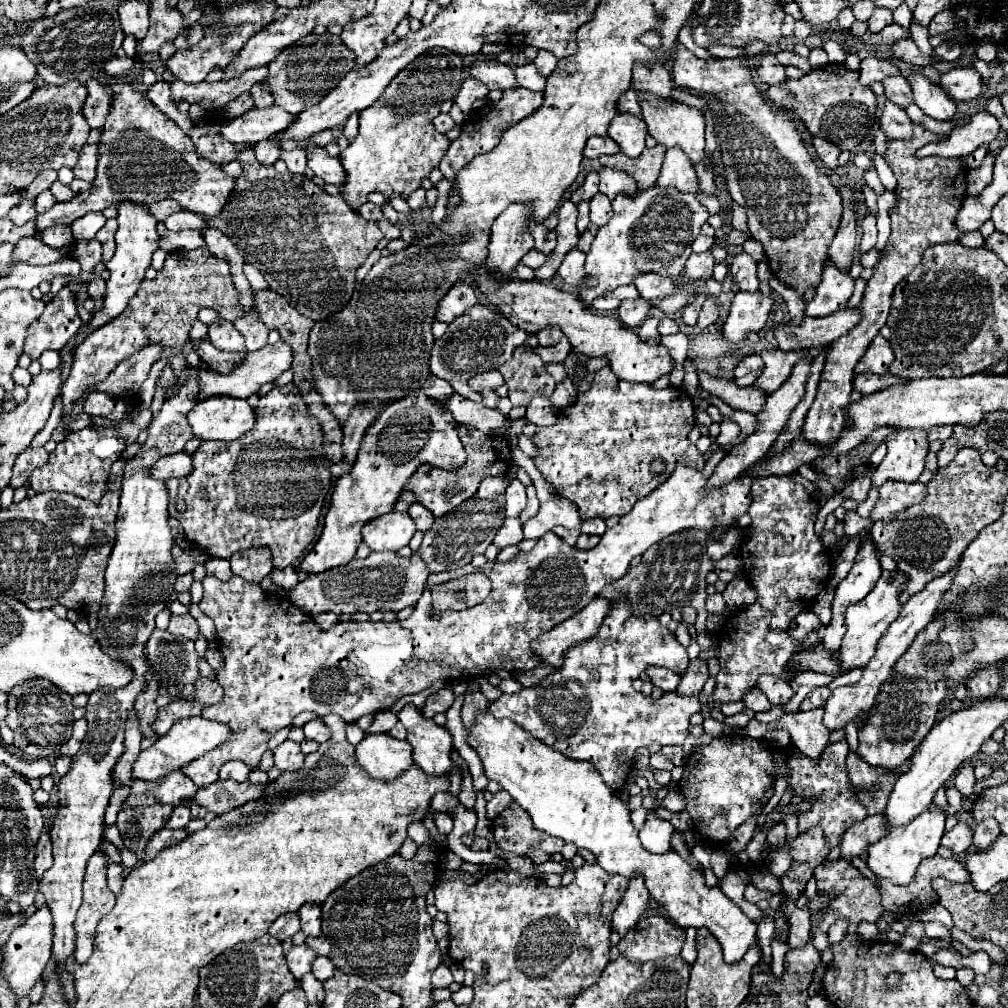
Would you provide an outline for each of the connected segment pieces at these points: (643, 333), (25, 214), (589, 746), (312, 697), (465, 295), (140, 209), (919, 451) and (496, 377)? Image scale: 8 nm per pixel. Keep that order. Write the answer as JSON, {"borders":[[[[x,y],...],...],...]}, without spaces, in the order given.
{"borders":[[[[649,316],[641,326],[639,326],[639,336],[643,338],[643,340],[647,340],[647,338],[657,338],[659,336],[659,332],[657,330],[659,320],[657,318],[653,318],[653,316]]],[[[21,200],[17,206],[13,206],[13,208],[11,208],[11,212],[9,212],[7,216],[9,216],[9,220],[11,220],[13,224],[23,226],[27,220],[35,218],[35,216],[37,216],[37,212],[35,212],[35,206],[33,206],[33,202],[31,202],[31,200]]],[[[621,598],[613,602],[593,638],[567,650],[559,670],[535,686],[521,688],[517,694],[503,694],[489,704],[489,712],[495,718],[513,720],[565,758],[591,762],[599,770],[603,782],[613,792],[621,792],[633,770],[631,762],[637,748],[649,746],[651,742],[663,746],[683,744],[689,734],[689,718],[701,710],[695,698],[667,692],[659,700],[651,700],[633,690],[631,684],[647,666],[665,666],[683,674],[685,662],[687,650],[675,636],[665,626],[659,626],[659,620],[641,620],[631,614],[627,598]]],[[[699,390],[699,392],[709,404],[717,406],[721,410],[721,414],[729,414],[737,424],[741,424],[741,436],[735,442],[731,442],[727,446],[719,446],[715,452],[711,452],[703,470],[677,466],[675,472],[661,486],[657,486],[657,490],[653,490],[653,494],[641,498],[641,502],[637,502],[629,514],[619,518],[619,524],[609,528],[603,534],[601,542],[591,550],[577,550],[575,546],[569,546],[567,542],[563,542],[555,532],[547,532],[543,538],[537,540],[537,544],[531,552],[517,552],[517,556],[513,560],[487,562],[481,568],[471,568],[471,572],[483,572],[493,584],[491,594],[481,604],[477,604],[473,608],[467,608],[461,612],[447,610],[447,612],[435,614],[433,606],[431,606],[431,592],[429,592],[429,588],[425,588],[419,602],[415,604],[413,614],[403,622],[399,622],[399,620],[389,622],[389,624],[371,622],[371,620],[367,620],[367,622],[339,622],[329,630],[321,630],[311,618],[299,622],[299,616],[303,616],[303,614],[301,614],[301,610],[297,610],[297,606],[293,606],[291,600],[279,598],[279,596],[269,596],[263,592],[263,588],[259,584],[245,582],[239,576],[233,576],[229,582],[221,582],[215,576],[205,576],[203,578],[205,594],[203,594],[203,600],[199,606],[215,622],[219,650],[223,654],[225,666],[221,670],[217,670],[217,682],[223,688],[223,698],[221,698],[221,702],[217,702],[213,706],[205,706],[205,710],[201,710],[201,716],[207,720],[223,722],[225,726],[229,726],[229,730],[233,730],[233,738],[231,738],[231,742],[223,742],[221,746],[217,746],[217,750],[211,750],[209,754],[203,754],[201,758],[189,762],[189,766],[183,766],[181,772],[187,774],[199,788],[205,788],[219,778],[219,768],[229,760],[241,760],[249,768],[257,768],[261,762],[261,756],[267,750],[269,738],[275,732],[279,732],[281,728],[289,726],[293,722],[293,718],[305,710],[311,710],[319,716],[337,714],[345,722],[351,724],[351,722],[357,722],[365,714],[381,712],[383,708],[395,704],[395,700],[399,700],[407,694],[423,692],[435,680],[445,680],[445,682],[453,684],[453,682],[463,682],[471,676],[477,676],[483,670],[487,674],[491,674],[497,668],[503,668],[507,672],[537,668],[541,662],[529,648],[531,640],[535,640],[543,632],[555,628],[563,620],[567,620],[573,614],[577,614],[579,610],[583,610],[607,584],[611,584],[617,578],[627,574],[629,562],[635,556],[641,556],[649,546],[653,546],[659,540],[667,538],[669,534],[681,532],[685,528],[699,528],[709,534],[713,530],[713,522],[731,524],[731,520],[743,516],[749,508],[749,502],[751,502],[749,486],[753,484],[753,478],[763,478],[763,476],[771,476],[771,474],[779,474],[779,476],[791,474],[791,472],[797,472],[797,468],[801,464],[811,464],[815,458],[821,456],[821,454],[817,454],[817,446],[809,446],[809,442],[805,442],[805,438],[799,436],[799,438],[791,440],[783,452],[771,456],[767,462],[753,464],[737,480],[729,482],[721,490],[705,490],[705,482],[707,482],[707,478],[711,478],[717,462],[721,462],[721,456],[725,456],[729,450],[733,450],[733,446],[739,446],[741,442],[745,442],[745,438],[749,434],[753,434],[753,430],[757,428],[757,418],[751,412],[733,410],[723,400],[707,394],[705,390]]],[[[457,282],[445,294],[443,302],[439,302],[437,312],[435,312],[435,318],[439,322],[453,322],[457,316],[461,316],[473,304],[477,304],[477,294],[475,294],[473,286],[469,286],[465,282]]],[[[121,202],[117,204],[119,216],[119,230],[115,234],[115,256],[107,262],[107,270],[109,270],[109,278],[105,280],[107,288],[105,288],[105,302],[101,302],[101,310],[97,310],[97,306],[91,310],[91,320],[87,324],[83,324],[83,332],[75,334],[69,342],[71,352],[77,350],[77,346],[85,340],[85,336],[97,328],[101,328],[103,324],[107,324],[111,318],[117,318],[117,314],[121,314],[125,310],[125,306],[129,304],[129,298],[133,298],[133,294],[137,292],[137,286],[141,284],[145,270],[151,266],[151,256],[153,252],[159,248],[159,232],[157,232],[157,220],[149,214],[147,206],[141,204],[133,204],[133,202]]],[[[893,432],[889,434],[889,438],[885,438],[885,444],[889,452],[871,476],[871,484],[879,488],[887,480],[915,482],[925,470],[925,456],[929,452],[927,432]]],[[[483,372],[483,374],[477,374],[469,380],[469,386],[475,390],[475,392],[481,392],[485,388],[489,390],[497,390],[499,386],[503,384],[503,376],[499,372]]]]}

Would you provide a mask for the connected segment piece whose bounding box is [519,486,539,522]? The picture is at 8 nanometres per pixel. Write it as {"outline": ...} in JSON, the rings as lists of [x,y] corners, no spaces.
{"outline":[[[527,486],[527,508],[525,508],[523,514],[519,516],[519,520],[521,520],[521,522],[527,522],[529,518],[533,518],[533,516],[537,514],[537,510],[539,510],[539,500],[537,500],[537,496],[535,496],[535,488],[533,488],[533,486]]]}

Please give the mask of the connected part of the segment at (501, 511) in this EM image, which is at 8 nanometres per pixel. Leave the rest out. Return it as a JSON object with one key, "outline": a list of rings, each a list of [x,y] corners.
{"outline":[[[505,474],[501,478],[485,478],[469,502],[463,502],[457,506],[457,510],[451,510],[441,518],[435,518],[433,526],[423,534],[419,548],[419,554],[431,572],[457,570],[469,564],[473,556],[485,554],[487,546],[495,538],[497,528],[501,528],[501,522],[505,520],[505,488],[509,482],[511,474]]]}

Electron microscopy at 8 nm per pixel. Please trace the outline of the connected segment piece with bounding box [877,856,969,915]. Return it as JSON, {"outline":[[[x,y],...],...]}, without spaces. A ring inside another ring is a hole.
{"outline":[[[941,856],[927,858],[917,868],[917,874],[909,886],[899,886],[893,882],[879,880],[879,892],[883,898],[883,908],[898,915],[915,915],[923,908],[937,902],[937,895],[931,887],[933,878],[945,876],[951,882],[969,882],[965,866],[953,858],[945,860]]]}

